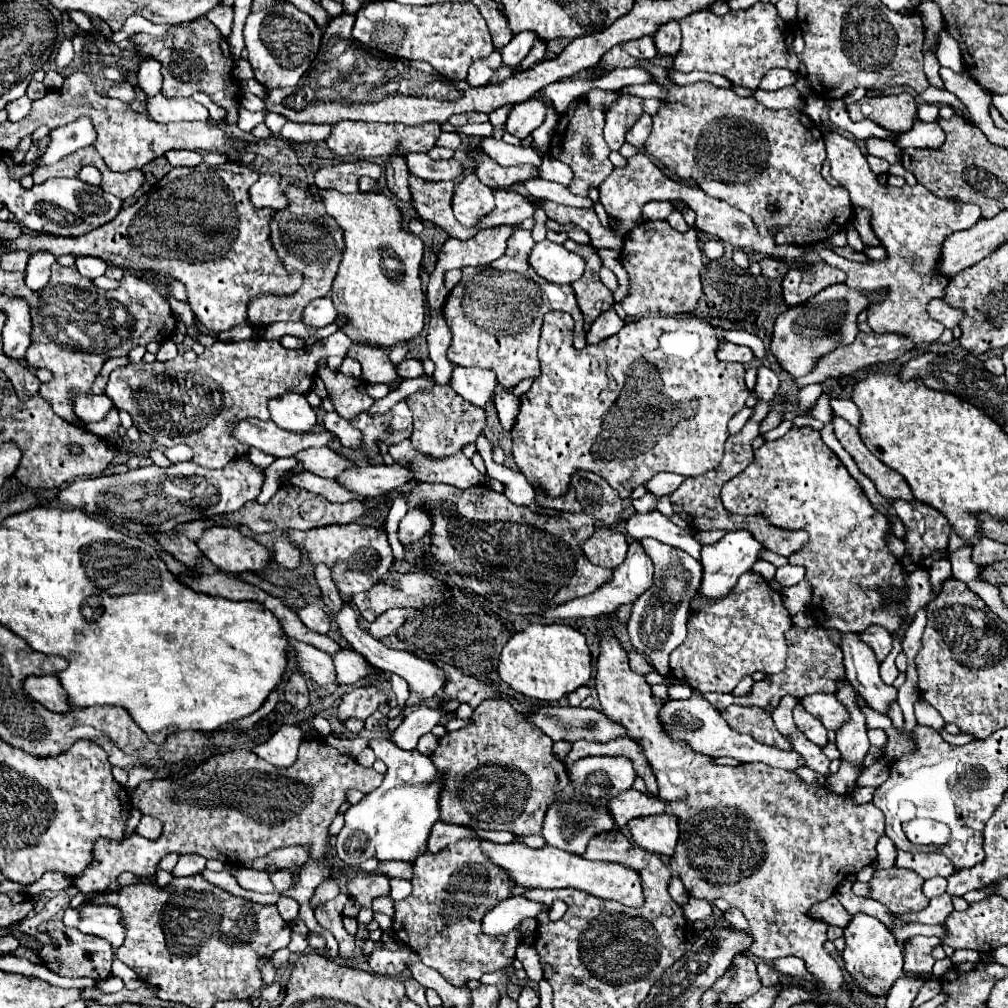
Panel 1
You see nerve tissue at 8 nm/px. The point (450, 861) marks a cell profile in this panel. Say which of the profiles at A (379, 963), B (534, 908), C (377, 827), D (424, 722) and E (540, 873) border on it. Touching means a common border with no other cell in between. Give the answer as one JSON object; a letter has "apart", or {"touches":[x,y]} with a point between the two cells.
{"A":{"touches":[413,950]},"B":{"touches":[489,911]},"C":{"touches":[417,855]},"D":"apart","E":{"touches":[495,863]}}

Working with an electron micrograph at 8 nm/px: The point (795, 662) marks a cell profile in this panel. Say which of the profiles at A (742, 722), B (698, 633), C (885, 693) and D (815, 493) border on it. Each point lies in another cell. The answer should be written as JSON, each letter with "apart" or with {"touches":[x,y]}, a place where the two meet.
{"A":{"touches":[753,706]},"B":{"touches":[786,652]},"C":{"touches":[842,660]},"D":{"touches":[821,628]}}

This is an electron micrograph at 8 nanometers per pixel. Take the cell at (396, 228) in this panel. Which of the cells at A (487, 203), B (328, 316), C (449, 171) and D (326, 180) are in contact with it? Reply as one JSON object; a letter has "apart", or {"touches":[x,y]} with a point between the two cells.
{"A":"apart","B":{"touches":[333,306]},"C":"apart","D":{"touches":[339,191]}}

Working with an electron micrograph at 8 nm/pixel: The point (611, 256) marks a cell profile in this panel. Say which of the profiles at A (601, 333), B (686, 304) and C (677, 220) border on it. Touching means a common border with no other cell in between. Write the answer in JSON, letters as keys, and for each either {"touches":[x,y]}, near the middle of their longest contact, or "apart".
{"A":{"touches":[617,314]},"B":{"touches":[629,283]},"C":"apart"}

